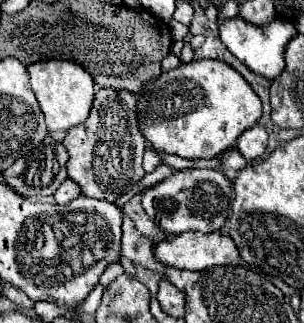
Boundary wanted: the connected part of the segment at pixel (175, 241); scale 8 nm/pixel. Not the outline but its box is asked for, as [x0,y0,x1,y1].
[154,233,240,271]

